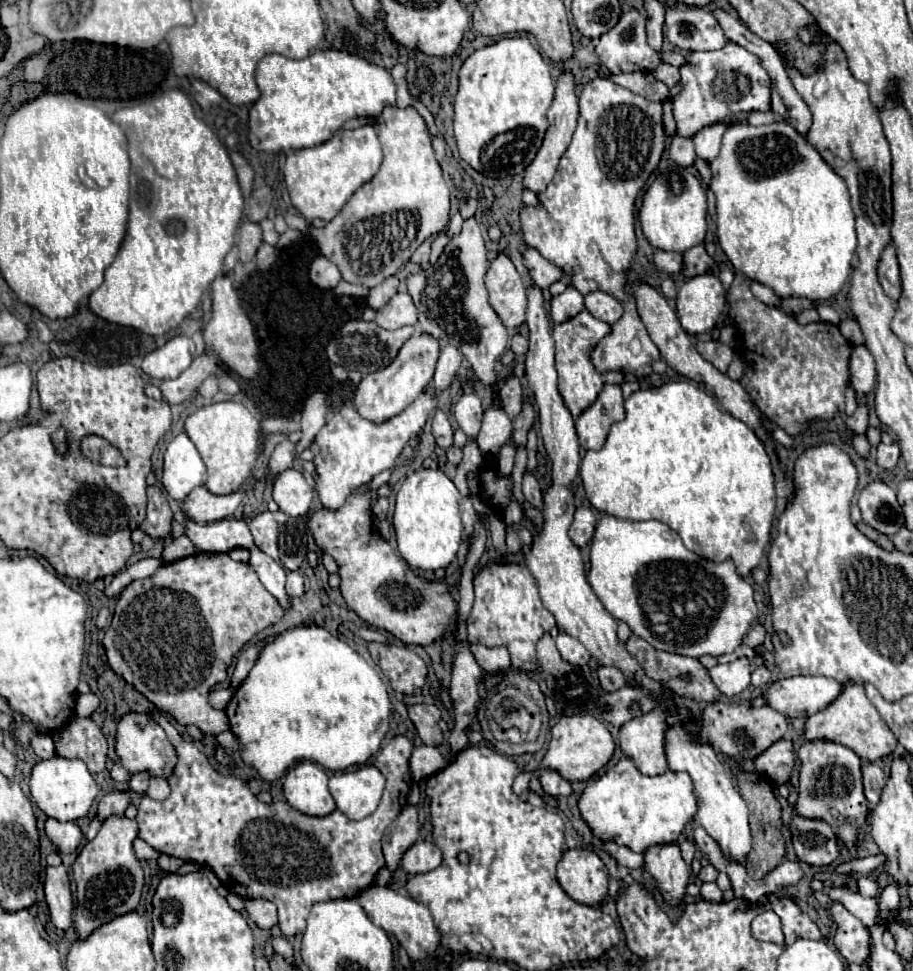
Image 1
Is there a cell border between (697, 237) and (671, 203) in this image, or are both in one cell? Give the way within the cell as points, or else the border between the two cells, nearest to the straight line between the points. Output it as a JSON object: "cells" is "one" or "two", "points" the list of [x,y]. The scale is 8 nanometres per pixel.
{"cells":"one","points":[[687,235]]}

